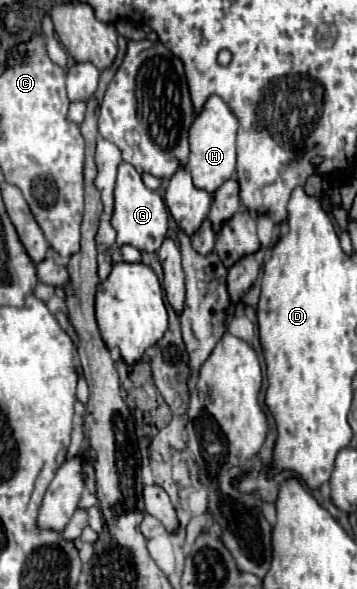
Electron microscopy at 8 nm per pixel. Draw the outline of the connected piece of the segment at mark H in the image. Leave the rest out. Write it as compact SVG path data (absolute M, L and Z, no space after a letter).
M211 95L203 109L197 113L191 129L189 129L189 161L187 169L193 175L193 183L209 193L215 193L227 179L235 175L235 139L237 139L239 119L235 117L233 109L219 97Z

